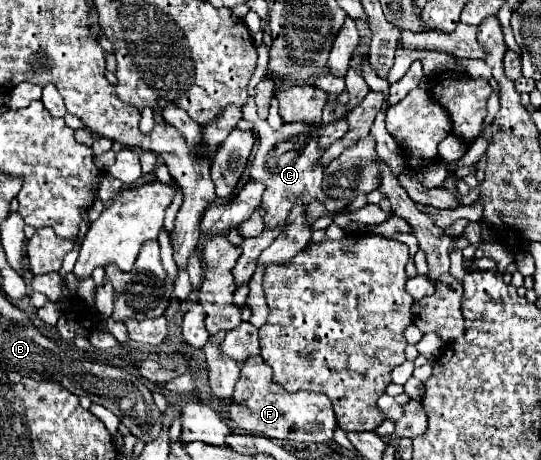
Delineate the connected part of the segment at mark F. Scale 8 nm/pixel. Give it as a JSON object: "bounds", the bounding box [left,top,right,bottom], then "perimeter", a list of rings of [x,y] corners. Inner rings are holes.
{"bounds":[229,356,337,442],"perimeter":[[[261,356],[247,358],[241,366],[241,378],[235,386],[229,418],[245,432],[259,434],[265,438],[277,440],[295,440],[295,442],[327,442],[333,436],[337,426],[333,406],[325,394],[317,392],[295,392],[289,394],[281,390],[271,378],[271,366],[261,360]]]}

